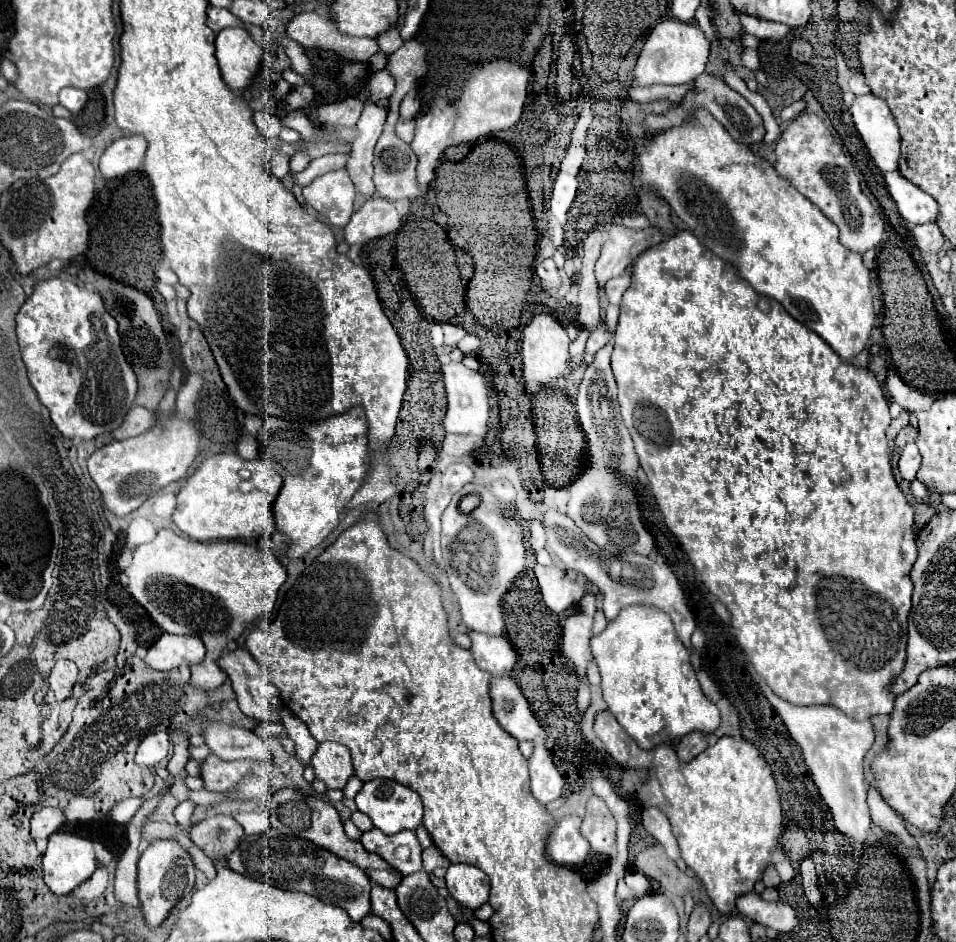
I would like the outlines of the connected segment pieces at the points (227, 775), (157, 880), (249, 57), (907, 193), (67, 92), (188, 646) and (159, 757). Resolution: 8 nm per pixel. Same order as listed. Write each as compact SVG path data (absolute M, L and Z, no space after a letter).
M210 756L202 764L204 788L210 792L228 792L228 786L236 786L236 782L250 772L252 762L226 762L218 756Z
M156 840L140 856L138 862L138 898L148 926L158 926L168 912L194 886L196 868L192 856L176 840Z
M224 28L216 36L216 58L224 82L232 90L248 88L262 68L264 50L244 28Z
M894 170L892 174L884 174L884 180L890 196L898 206L900 216L908 224L924 224L936 220L938 204L930 194L920 190L916 184L908 182L898 170Z
M64 88L60 92L60 104L64 108L68 108L72 114L78 114L84 108L86 100L88 100L88 94L78 88Z
M162 634L154 646L146 650L144 662L154 670L174 670L180 666L200 664L206 648L198 636L174 636Z
M156 732L146 736L136 752L136 764L146 766L146 768L154 768L158 766L170 750L170 736L166 732Z

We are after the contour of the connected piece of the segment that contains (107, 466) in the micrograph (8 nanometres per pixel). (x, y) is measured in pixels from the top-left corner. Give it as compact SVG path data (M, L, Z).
M176 416L160 418L156 426L136 438L116 440L98 448L88 460L90 478L102 492L106 510L116 516L126 516L144 504L158 490L174 480L186 476L192 460L198 454L198 434L190 422L176 420Z

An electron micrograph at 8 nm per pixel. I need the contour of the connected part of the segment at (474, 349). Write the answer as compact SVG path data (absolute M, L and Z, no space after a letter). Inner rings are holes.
M469 334L466 335L458 344L457 347L462 350L465 351L466 354L470 354L470 353L478 353L479 349L480 349L480 345L481 345L481 341L479 340L479 338L474 335L474 334ZM468 346L468 350L464 347Z

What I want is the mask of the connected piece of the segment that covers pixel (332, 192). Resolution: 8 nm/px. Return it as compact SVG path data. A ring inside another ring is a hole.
M334 170L328 174L322 174L318 178L314 178L306 188L304 188L304 200L308 206L312 206L322 218L328 220L330 226L346 226L352 212L354 212L354 186L352 180L348 178L346 170Z

